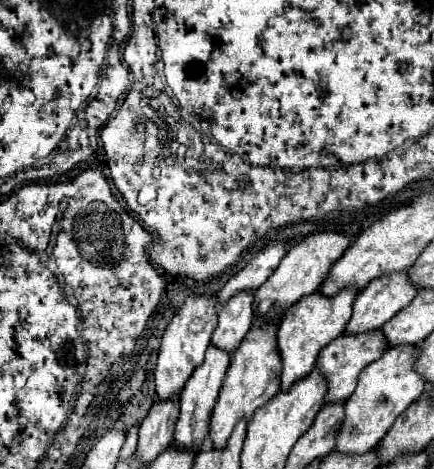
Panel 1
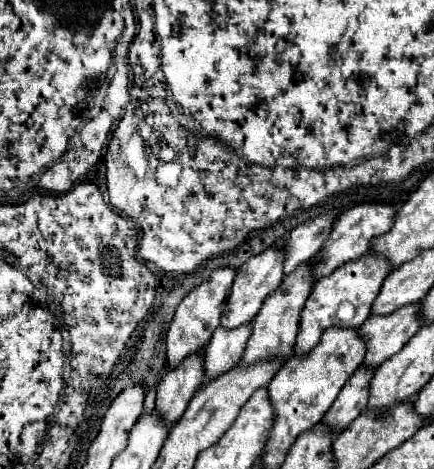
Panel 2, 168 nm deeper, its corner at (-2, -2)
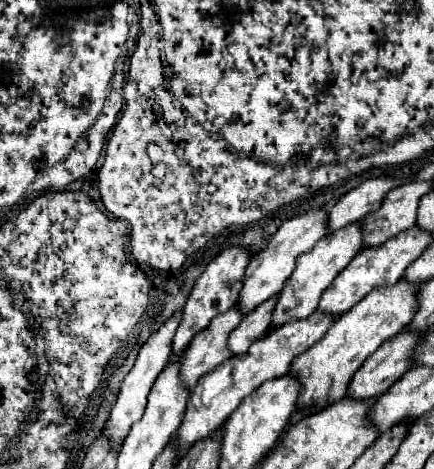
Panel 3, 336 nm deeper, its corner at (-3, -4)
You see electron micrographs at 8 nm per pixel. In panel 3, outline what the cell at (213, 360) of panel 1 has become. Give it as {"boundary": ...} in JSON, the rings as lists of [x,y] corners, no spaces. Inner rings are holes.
{"boundary":[[[278,295],[270,297],[270,301],[264,301],[262,305],[258,305],[252,313],[248,313],[244,317],[244,321],[230,333],[230,341],[228,341],[230,351],[234,351],[236,355],[240,355],[254,341],[258,341],[260,337],[264,337],[270,331],[272,311],[276,307],[276,301],[278,301]]]}

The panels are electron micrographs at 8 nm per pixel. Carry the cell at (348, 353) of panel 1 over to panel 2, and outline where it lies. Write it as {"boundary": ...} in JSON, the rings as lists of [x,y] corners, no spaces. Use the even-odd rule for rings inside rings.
{"boundary":[[[417,303],[403,307],[393,315],[371,315],[357,329],[361,341],[365,343],[363,367],[369,369],[381,365],[417,333],[417,323],[413,323],[413,315],[417,315]]]}

